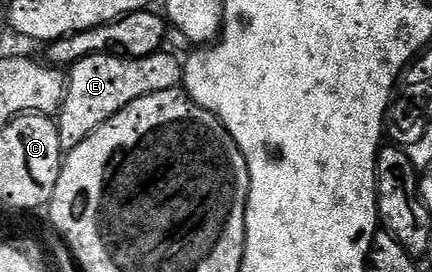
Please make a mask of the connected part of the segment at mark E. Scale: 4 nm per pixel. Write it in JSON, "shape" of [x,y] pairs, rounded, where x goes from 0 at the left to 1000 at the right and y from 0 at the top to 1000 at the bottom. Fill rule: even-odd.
{"shape":[[[389,188],[352,195],[338,210],[282,210],[257,191],[183,217],[157,257],[150,357],[127,430],[144,551],[183,540],[201,496],[285,408],[285,393],[313,379],[313,364],[343,342],[412,324],[421,298],[421,228],[407,224]]]}

